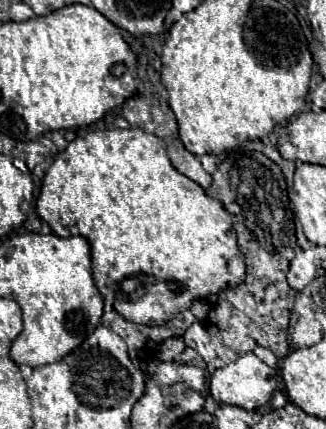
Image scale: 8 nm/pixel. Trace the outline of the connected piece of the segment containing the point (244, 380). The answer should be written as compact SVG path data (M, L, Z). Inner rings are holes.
M245 353L239 355L235 361L215 369L215 373L209 379L209 389L215 401L251 411L263 407L271 399L274 390L280 385L279 379L277 368L267 367L255 353Z

